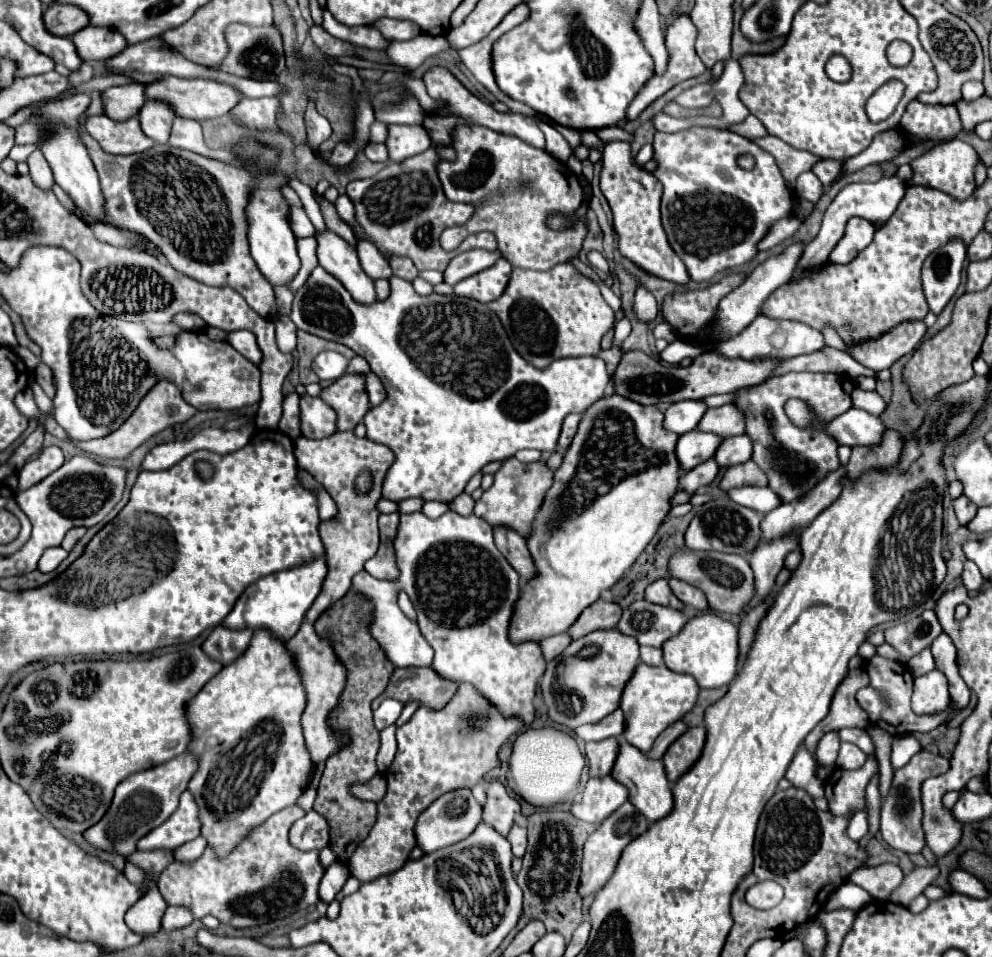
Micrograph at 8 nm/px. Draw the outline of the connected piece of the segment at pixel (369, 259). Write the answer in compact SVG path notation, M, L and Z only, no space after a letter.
M366 238L358 240L356 252L358 252L358 258L360 258L360 264L362 264L364 272L370 278L376 280L376 278L390 278L392 276L390 264L380 256L380 252L374 248L374 244L370 244Z

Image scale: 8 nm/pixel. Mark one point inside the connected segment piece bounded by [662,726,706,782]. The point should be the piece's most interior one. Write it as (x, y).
(683, 753)

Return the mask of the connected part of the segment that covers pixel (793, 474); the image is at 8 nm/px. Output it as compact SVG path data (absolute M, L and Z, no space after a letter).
M788 372L782 376L772 376L756 386L740 388L734 392L734 406L738 406L744 412L744 424L746 424L746 436L752 440L754 452L752 460L758 464L760 470L768 476L768 486L778 494L782 502L792 502L796 498L806 496L820 480L824 480L830 472L840 468L838 456L836 456L836 440L832 440L828 434L820 432L820 436L812 438L808 430L796 428L786 412L784 404L788 398L802 398L806 400L816 412L818 418L828 422L834 416L846 412L850 402L850 392L854 388L854 382L848 376L840 374L814 374L814 372Z

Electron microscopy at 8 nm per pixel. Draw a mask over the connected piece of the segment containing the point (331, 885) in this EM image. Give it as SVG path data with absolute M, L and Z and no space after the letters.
M334 862L334 864L324 872L324 876L322 876L322 880L320 880L320 902L330 904L330 902L334 900L336 892L344 886L344 882L346 882L344 868L340 868L340 864Z

